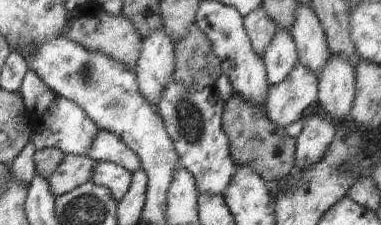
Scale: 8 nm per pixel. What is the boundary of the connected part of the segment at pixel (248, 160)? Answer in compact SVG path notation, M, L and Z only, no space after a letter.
M239 94L224 103L222 128L229 140L230 158L237 165L250 167L267 183L283 180L294 171L296 139L289 136L285 128L275 125L268 117L263 106L253 106Z

